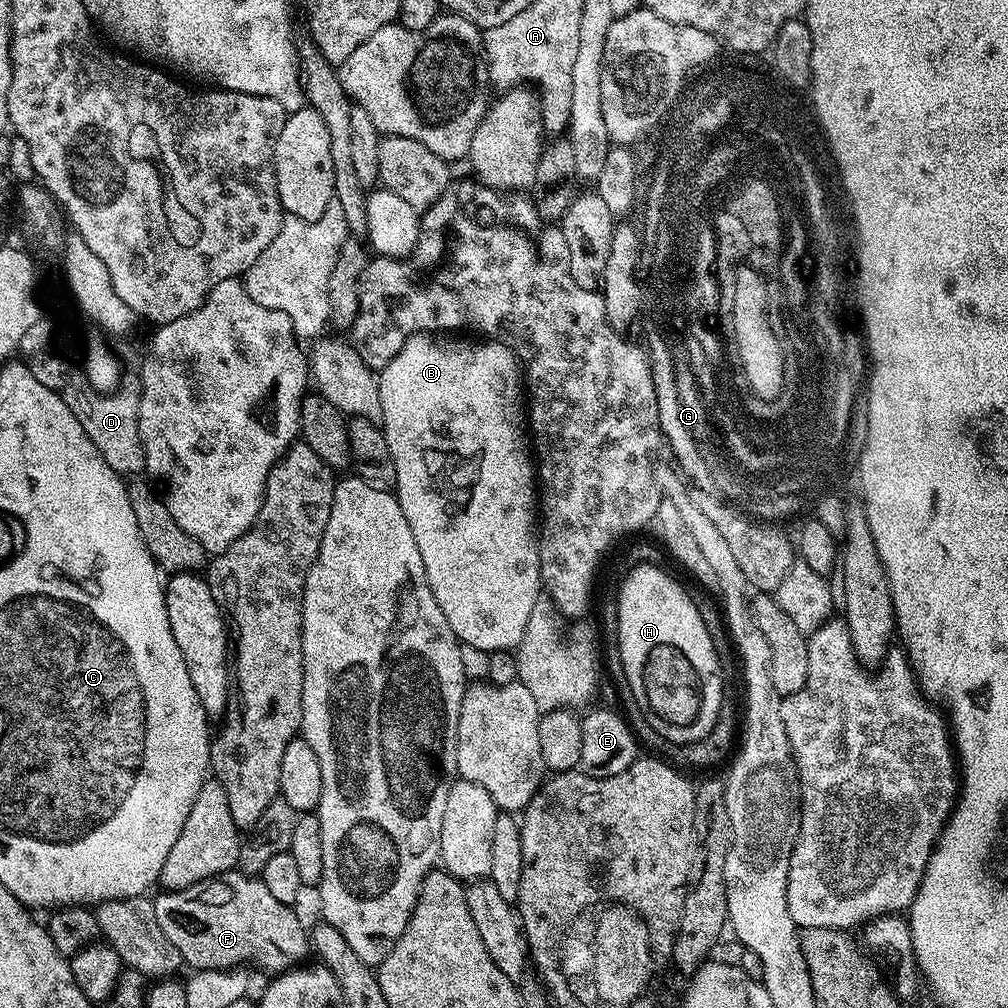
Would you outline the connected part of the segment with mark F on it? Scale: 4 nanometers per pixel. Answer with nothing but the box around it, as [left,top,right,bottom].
[152,870,310,970]

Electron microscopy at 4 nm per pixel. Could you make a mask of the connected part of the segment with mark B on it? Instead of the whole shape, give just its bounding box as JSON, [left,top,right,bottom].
[379,334,542,654]

